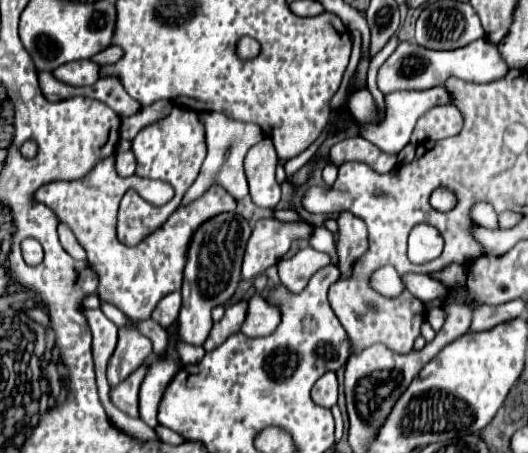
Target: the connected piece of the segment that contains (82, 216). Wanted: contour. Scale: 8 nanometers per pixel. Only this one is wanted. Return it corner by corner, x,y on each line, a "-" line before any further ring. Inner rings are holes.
111,155
99,161
99,165
95,165
95,169
87,173
87,177
75,181
51,181
43,185
35,193
35,197
47,207
51,207
51,211
57,213
57,219
61,223
71,227
77,241
85,249
89,265
99,275
97,297
121,309
129,319
141,321
149,319
161,297
181,289
185,251
193,231
217,213
235,211
237,201
225,189
213,185
211,189
207,189
207,193
203,193
203,197
199,197
199,201
191,201
191,205
179,207
167,219
167,223
143,243
139,243
137,247
127,247
117,239
115,221
119,201
125,191
131,189
133,183
137,183
137,177
121,177
115,169
115,155

